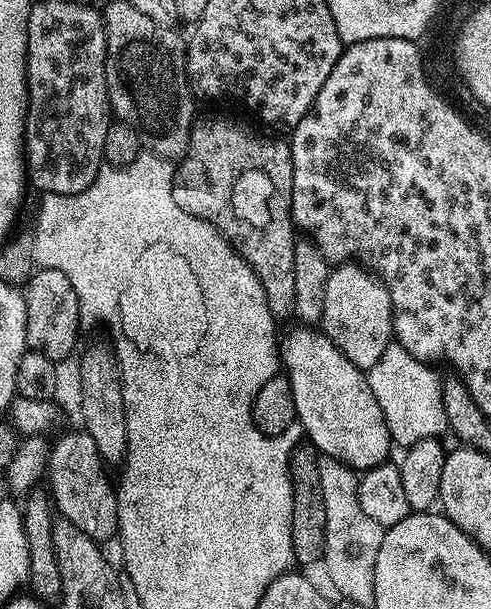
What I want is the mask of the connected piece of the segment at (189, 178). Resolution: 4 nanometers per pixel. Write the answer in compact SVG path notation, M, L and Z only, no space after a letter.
M214 117L211 121L199 120L191 128L185 155L174 170L172 195L188 215L204 219L222 232L238 254L254 269L254 274L266 292L268 307L276 319L290 317L296 303L296 267L294 243L296 226L290 213L292 207L292 151L285 136L269 137L257 133L238 121L225 121Z

